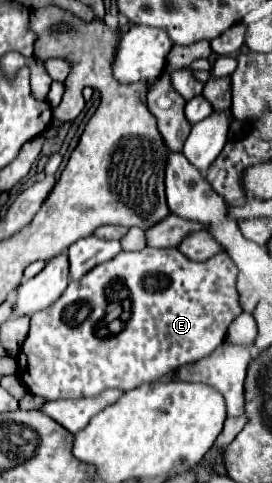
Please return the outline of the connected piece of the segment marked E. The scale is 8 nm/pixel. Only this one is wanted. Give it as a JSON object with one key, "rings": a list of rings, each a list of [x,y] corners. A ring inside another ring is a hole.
{"rings":[[[146,247],[136,253],[122,251],[114,259],[96,265],[80,281],[70,281],[68,289],[50,311],[32,315],[28,337],[18,355],[20,377],[32,395],[46,401],[98,397],[106,389],[130,391],[144,383],[156,383],[178,367],[210,355],[224,343],[228,325],[242,313],[236,277],[238,269],[228,253],[198,263],[190,261],[178,249]],[[112,295],[118,299],[124,297],[124,311],[122,301],[114,307],[110,301]]]}

